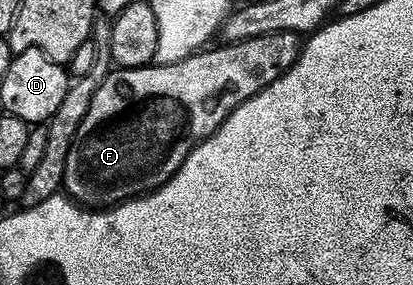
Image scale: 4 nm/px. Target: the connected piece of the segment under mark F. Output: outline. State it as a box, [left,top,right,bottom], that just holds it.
[62,31,299,209]

